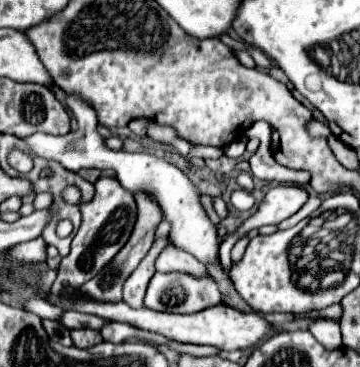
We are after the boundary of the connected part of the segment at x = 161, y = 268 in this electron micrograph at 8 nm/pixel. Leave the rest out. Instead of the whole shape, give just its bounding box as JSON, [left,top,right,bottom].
[155,246,209,278]

